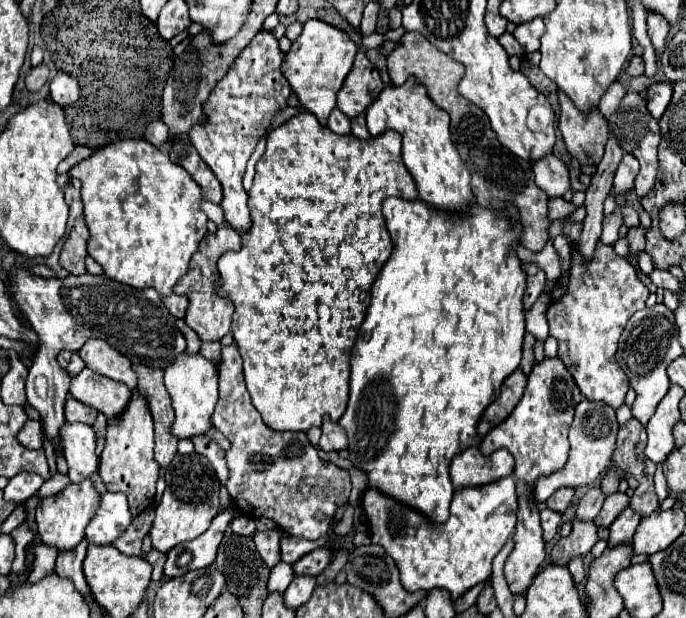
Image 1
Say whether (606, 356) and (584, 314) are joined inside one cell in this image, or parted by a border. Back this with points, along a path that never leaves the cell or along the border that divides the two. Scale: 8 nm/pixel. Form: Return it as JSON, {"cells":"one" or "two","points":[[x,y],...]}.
{"cells":"one","points":[[603,358]]}

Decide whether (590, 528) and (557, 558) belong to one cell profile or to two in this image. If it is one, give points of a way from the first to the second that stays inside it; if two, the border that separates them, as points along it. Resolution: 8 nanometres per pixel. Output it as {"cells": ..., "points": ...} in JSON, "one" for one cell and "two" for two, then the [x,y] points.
{"cells":"one","points":[[575,545]]}

